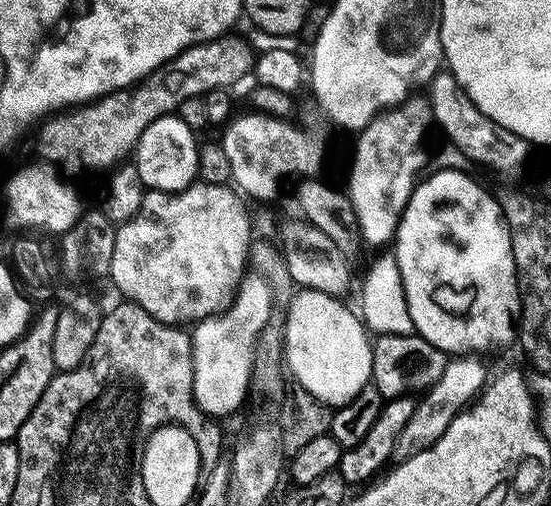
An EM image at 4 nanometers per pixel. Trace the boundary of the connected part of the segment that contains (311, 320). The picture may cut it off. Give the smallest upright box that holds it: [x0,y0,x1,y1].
[281,288,372,405]

